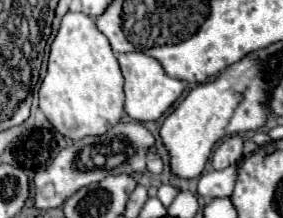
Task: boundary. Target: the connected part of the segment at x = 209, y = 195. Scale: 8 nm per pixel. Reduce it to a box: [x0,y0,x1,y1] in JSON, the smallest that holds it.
[197,167,237,199]

